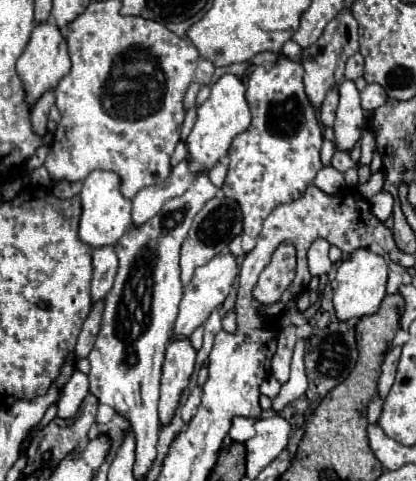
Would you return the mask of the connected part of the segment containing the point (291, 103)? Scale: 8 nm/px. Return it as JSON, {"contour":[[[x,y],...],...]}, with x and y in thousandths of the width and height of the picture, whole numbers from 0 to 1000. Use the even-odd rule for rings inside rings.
{"contour":[[[680,110],[666,119],[647,148],[623,135],[599,156],[589,202],[603,222],[608,252],[589,277],[565,285],[550,310],[550,356],[531,393],[541,405],[565,410],[565,418],[575,418],[575,430],[584,435],[584,484],[599,493],[618,493],[627,484],[632,459],[666,426],[724,410],[728,393],[738,393],[738,385],[752,380],[762,356],[776,347],[767,331],[776,281],[762,252],[762,235],[728,189],[728,135],[719,127],[685,119]]]}

